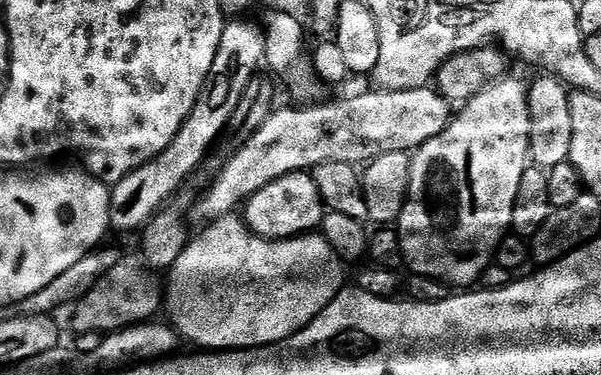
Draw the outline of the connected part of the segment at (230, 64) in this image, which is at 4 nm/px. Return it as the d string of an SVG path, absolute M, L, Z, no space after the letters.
M231 22L221 34L221 46L217 58L213 58L213 70L177 138L165 146L165 150L155 160L145 166L134 168L119 184L111 188L110 227L119 232L142 229L143 225L164 207L180 191L179 187L199 168L199 163L207 156L207 151L215 144L219 135L228 131L233 114L245 94L245 86L256 79L255 72L264 63L263 41L258 31L254 32L247 22Z

